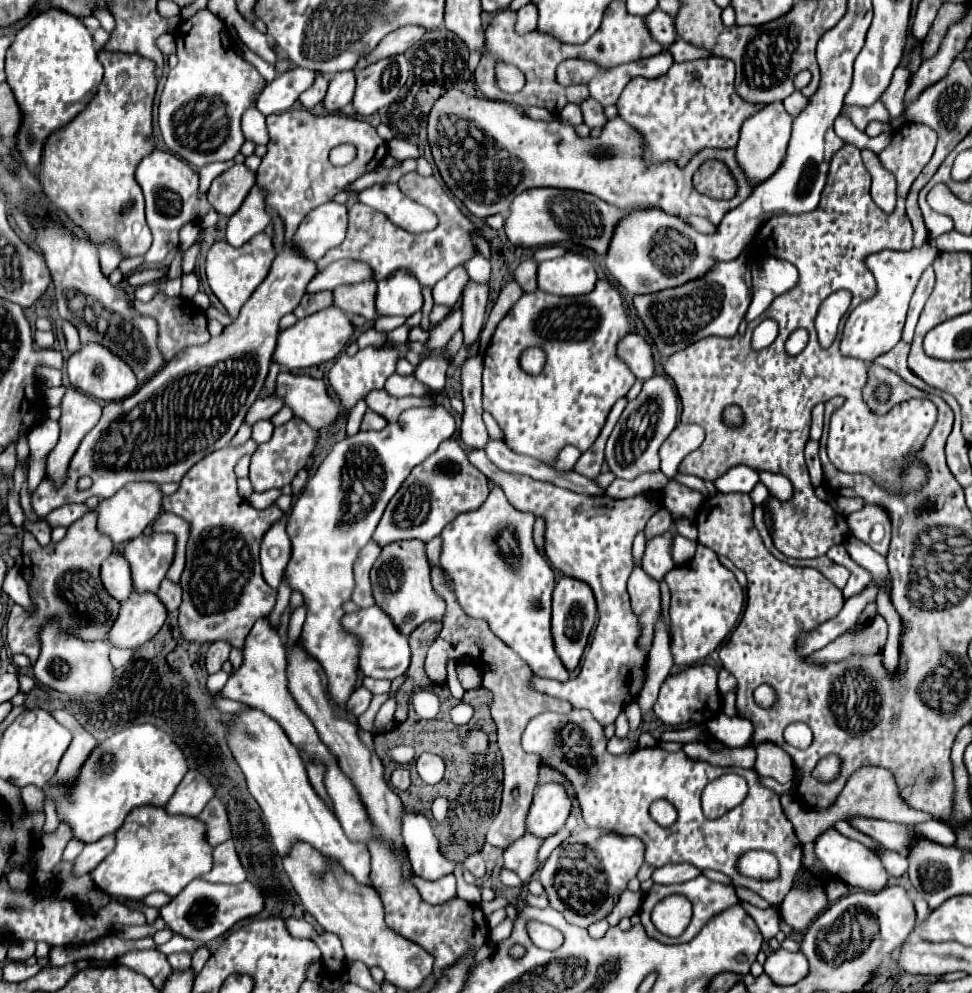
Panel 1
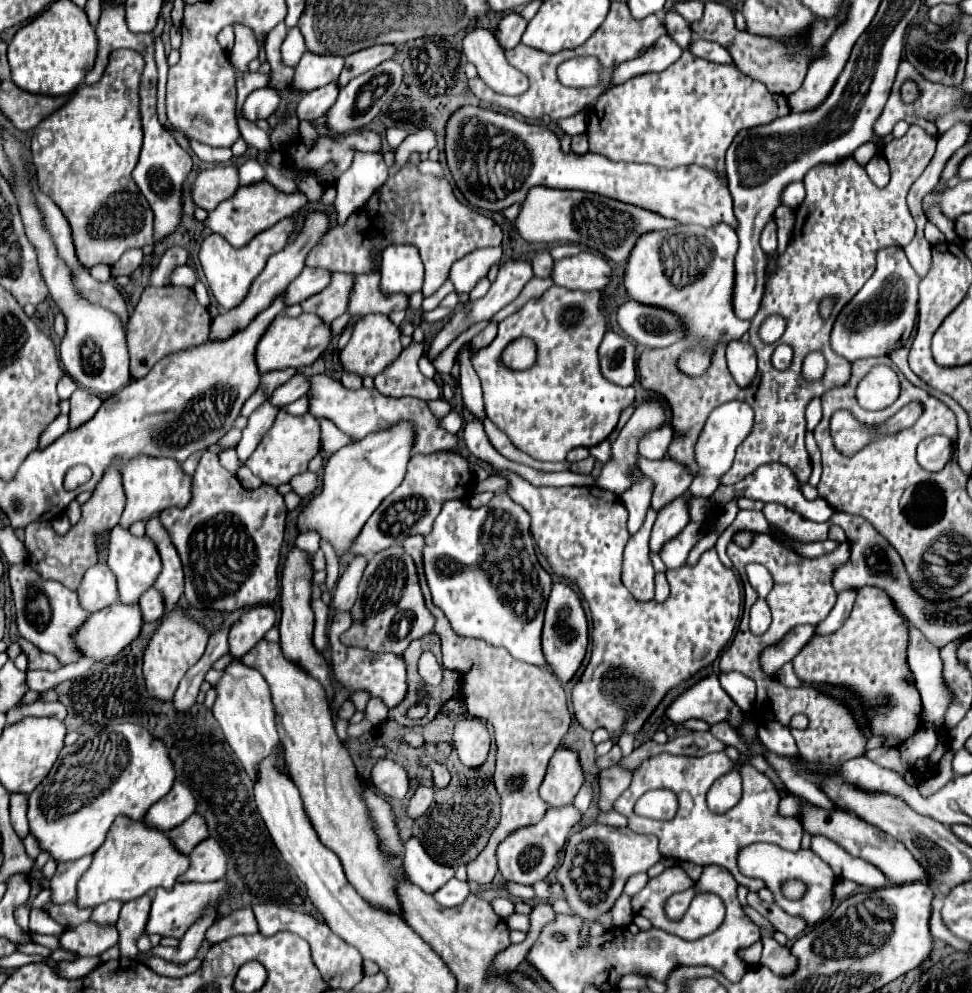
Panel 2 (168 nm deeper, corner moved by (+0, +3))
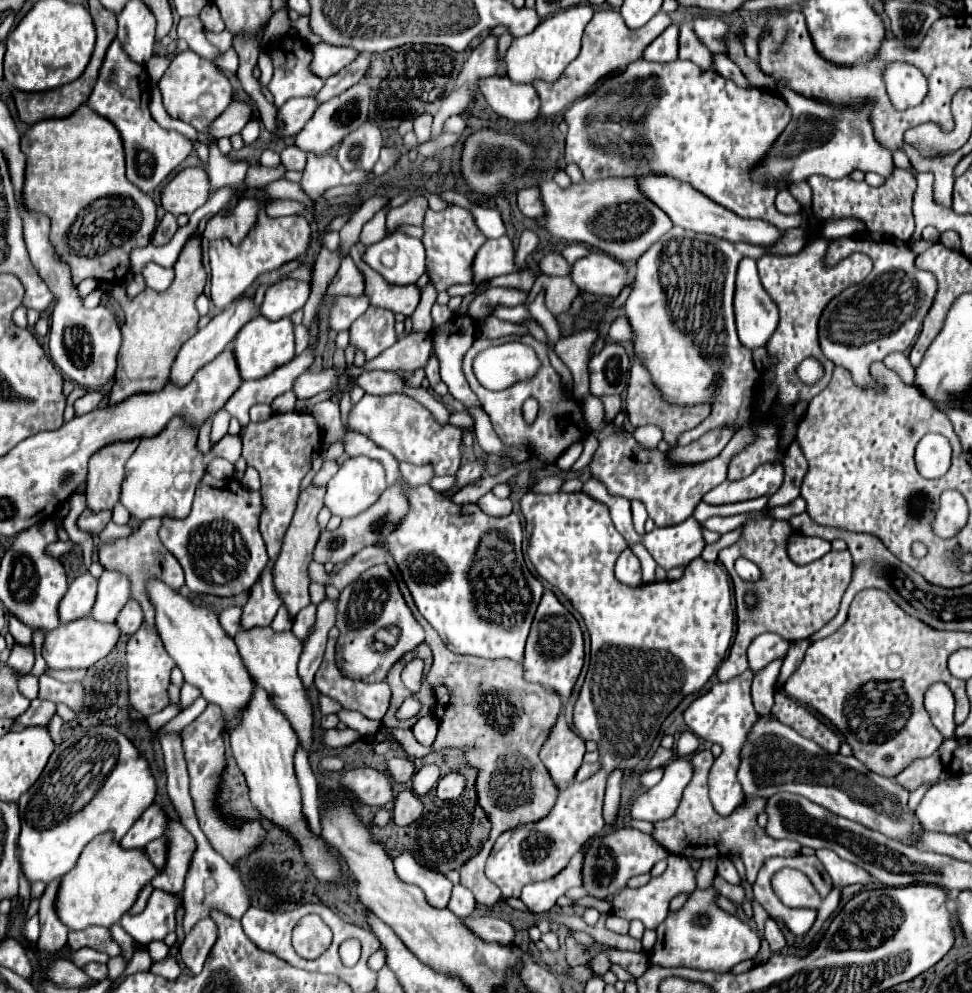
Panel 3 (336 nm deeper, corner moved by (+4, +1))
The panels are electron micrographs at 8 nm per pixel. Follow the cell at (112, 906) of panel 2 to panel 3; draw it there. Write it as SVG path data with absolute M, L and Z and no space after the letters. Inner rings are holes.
M89 926L85 930L71 930L69 932L69 948L77 950L77 948L90 947L100 952L104 952L109 956L119 956L119 944L111 938L109 928L105 926Z

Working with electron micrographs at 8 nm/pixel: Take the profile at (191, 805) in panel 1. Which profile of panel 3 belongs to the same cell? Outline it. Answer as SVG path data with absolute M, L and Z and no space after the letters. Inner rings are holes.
M151 804L133 824L133 828L121 838L121 846L123 848L147 846L147 842L151 842L153 838L161 838L165 834L169 820L171 820L169 814L159 804Z

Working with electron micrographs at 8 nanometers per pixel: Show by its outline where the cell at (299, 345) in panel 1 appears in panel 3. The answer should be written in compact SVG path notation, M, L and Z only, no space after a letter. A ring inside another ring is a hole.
M257 316L251 322L247 322L241 328L241 332L237 334L235 342L231 344L231 348L235 352L235 358L237 358L241 378L243 380L257 380L257 378L263 378L267 374L271 374L279 366L291 362L295 358L295 332L293 332L293 328L295 326L289 318L269 322L267 318Z

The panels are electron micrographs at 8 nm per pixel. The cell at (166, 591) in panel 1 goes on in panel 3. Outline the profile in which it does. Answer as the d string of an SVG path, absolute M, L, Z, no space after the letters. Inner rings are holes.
M129 600L125 604L125 608L119 612L117 616L117 624L121 626L123 634L133 634L139 630L139 626L143 624L143 610L135 600Z

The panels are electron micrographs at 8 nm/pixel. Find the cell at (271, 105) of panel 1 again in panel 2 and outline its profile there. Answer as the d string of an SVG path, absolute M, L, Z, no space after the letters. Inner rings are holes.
M259 88L255 92L251 92L241 108L241 116L249 122L261 120L271 116L271 112L275 112L277 104L279 104L279 92L271 90L271 88Z

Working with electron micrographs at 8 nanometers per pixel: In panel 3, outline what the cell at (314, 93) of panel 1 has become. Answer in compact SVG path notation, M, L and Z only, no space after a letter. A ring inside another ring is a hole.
M311 44L311 72L323 80L327 80L329 76L337 74L341 68L345 68L349 62L353 62L353 58L357 56L355 50L345 48L345 46L329 46L329 44Z

